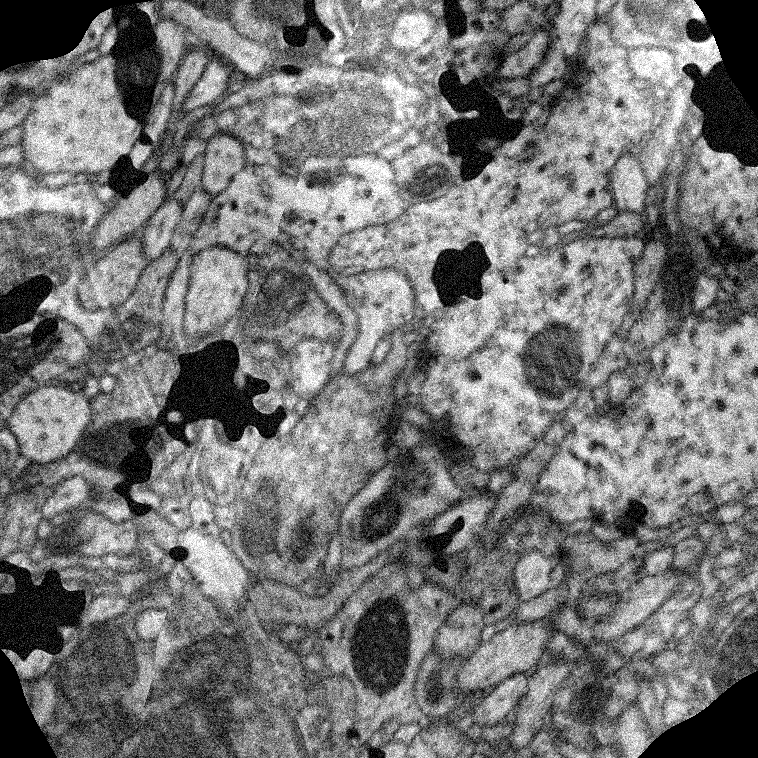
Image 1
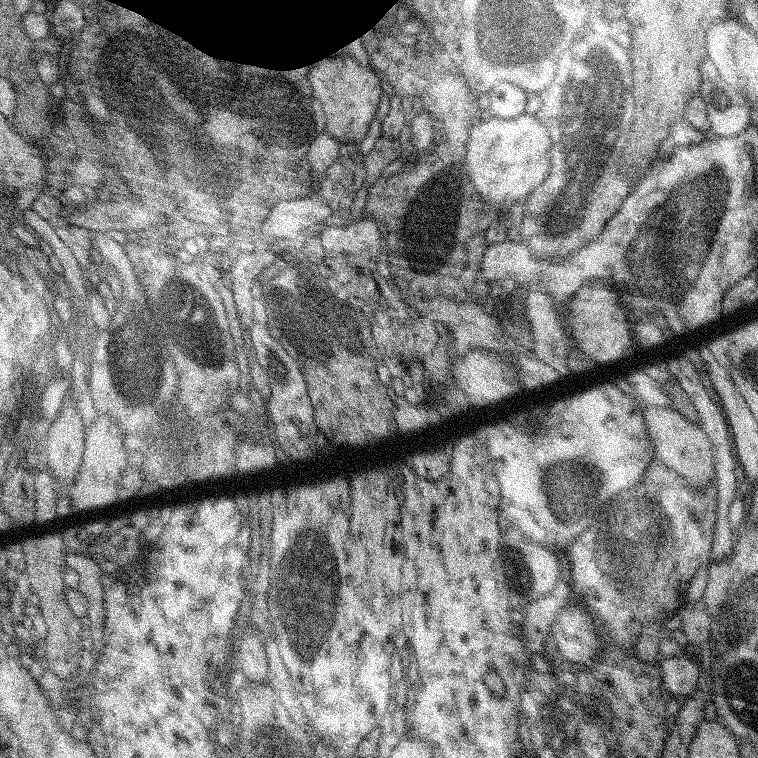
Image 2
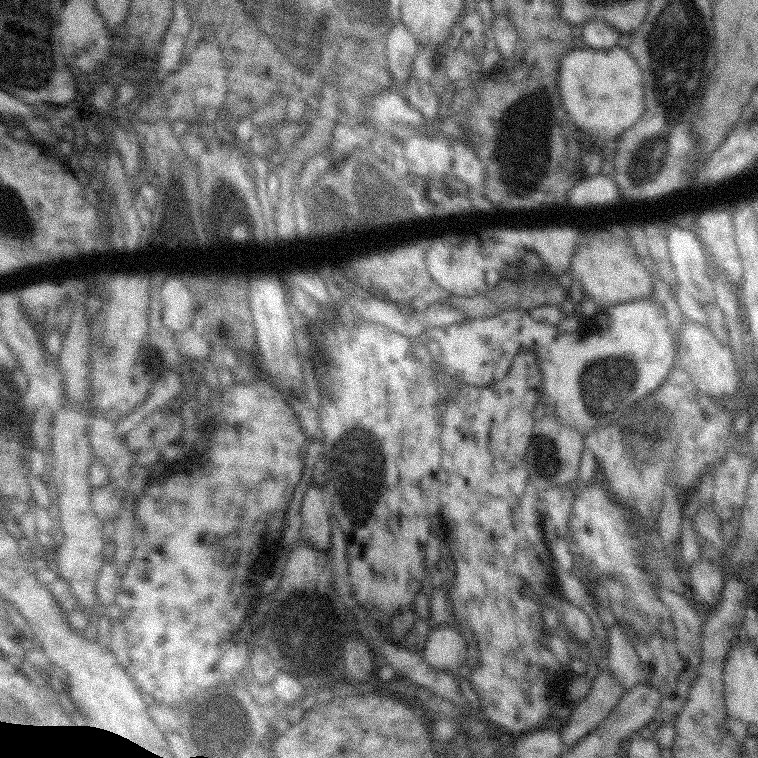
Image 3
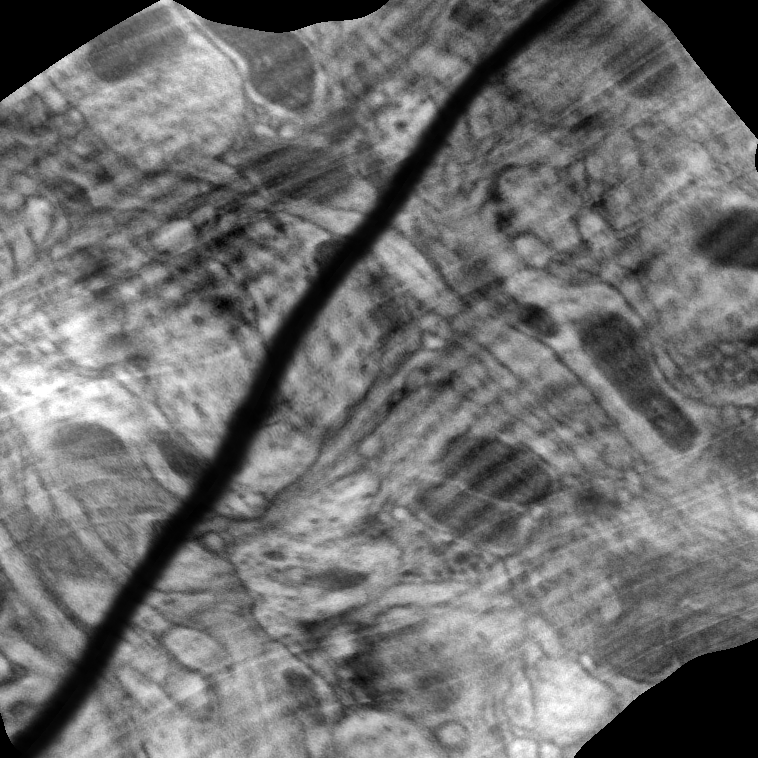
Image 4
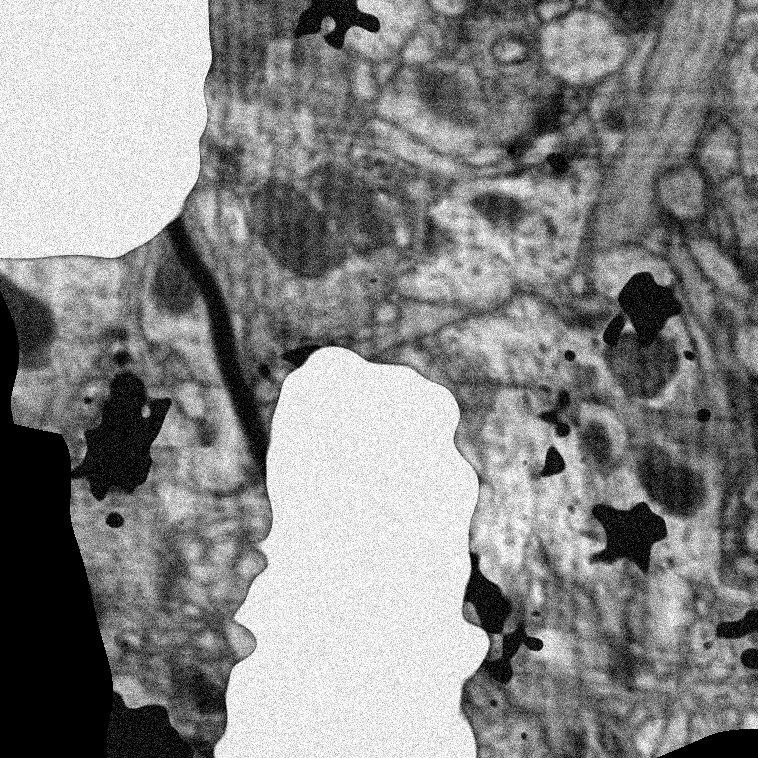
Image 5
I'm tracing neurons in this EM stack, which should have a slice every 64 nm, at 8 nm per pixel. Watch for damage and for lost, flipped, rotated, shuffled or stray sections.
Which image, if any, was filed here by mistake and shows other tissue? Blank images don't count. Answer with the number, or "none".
none

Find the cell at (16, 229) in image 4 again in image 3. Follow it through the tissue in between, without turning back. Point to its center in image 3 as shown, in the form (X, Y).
(607, 691)

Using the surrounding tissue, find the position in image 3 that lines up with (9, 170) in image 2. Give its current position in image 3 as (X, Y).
(87, 57)

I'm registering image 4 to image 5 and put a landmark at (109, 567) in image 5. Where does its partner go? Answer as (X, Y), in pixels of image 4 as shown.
(542, 55)

